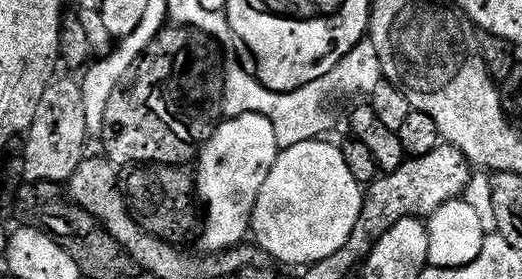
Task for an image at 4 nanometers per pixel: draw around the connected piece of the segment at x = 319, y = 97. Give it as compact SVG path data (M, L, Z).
M360 41L357 48L350 51L330 73L315 79L303 89L293 93L276 93L261 84L252 72L241 66L241 61L233 57L224 62L225 96L228 104L237 105L237 113L262 113L275 127L275 134L280 138L280 148L289 149L299 143L320 138L325 129L325 120L329 117L328 105L337 97L337 92L357 93L360 89L368 90L382 80L381 64L375 55L372 41Z

